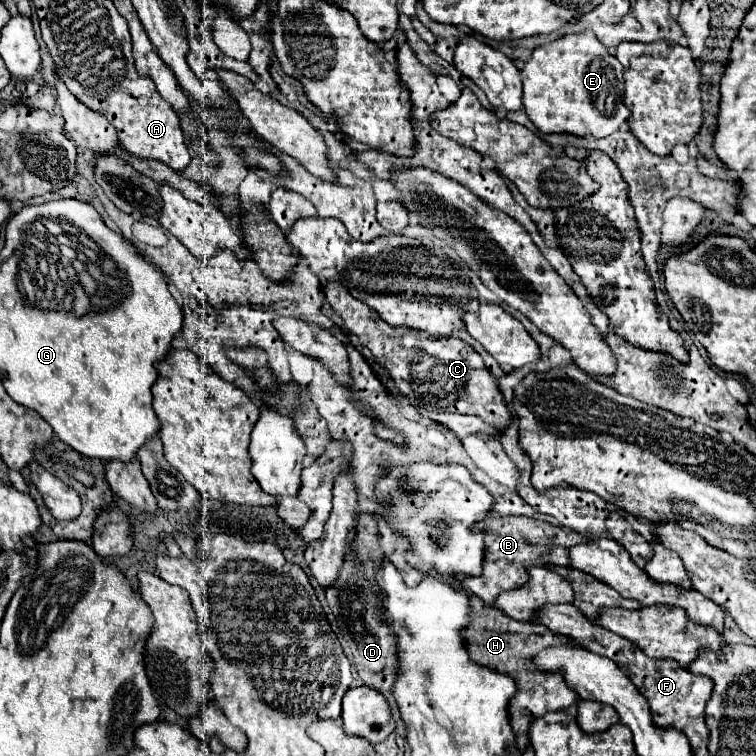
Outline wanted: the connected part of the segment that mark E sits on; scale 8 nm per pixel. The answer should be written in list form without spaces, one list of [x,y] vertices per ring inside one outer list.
[[[591,33],[565,35],[537,47],[521,71],[523,109],[541,133],[607,137],[631,117],[623,105],[623,67]]]

